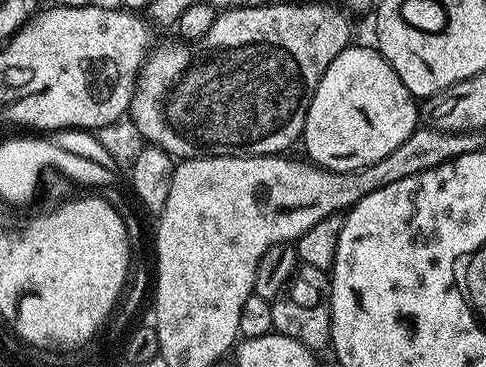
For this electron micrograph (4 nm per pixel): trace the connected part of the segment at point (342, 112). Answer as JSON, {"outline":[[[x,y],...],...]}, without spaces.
{"outline":[[[349,45],[345,51],[338,53],[338,57],[334,57],[334,61],[330,61],[326,73],[322,73],[322,81],[318,81],[318,89],[314,93],[314,97],[310,101],[310,109],[306,113],[306,125],[304,126],[302,144],[304,143],[305,149],[308,150],[309,156],[307,155],[307,158],[315,166],[324,167],[328,171],[361,171],[363,167],[374,165],[374,161],[382,161],[382,157],[386,157],[386,153],[394,153],[394,149],[398,149],[398,145],[402,145],[402,141],[406,141],[406,137],[410,137],[410,133],[416,130],[417,126],[417,100],[406,89],[406,85],[402,85],[398,73],[394,73],[392,66],[380,56],[379,50],[372,45],[369,45],[369,47]]]}

